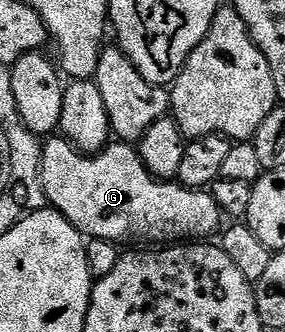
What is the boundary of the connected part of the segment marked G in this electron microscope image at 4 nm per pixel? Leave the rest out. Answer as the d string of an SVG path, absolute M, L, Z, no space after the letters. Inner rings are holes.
M65 138L47 139L42 144L42 192L46 195L47 205L64 214L64 218L68 218L83 237L110 240L119 246L174 246L179 242L206 242L214 231L217 233L223 227L223 210L209 191L154 179L137 151L126 142L111 142L102 151L87 154L79 152Z

